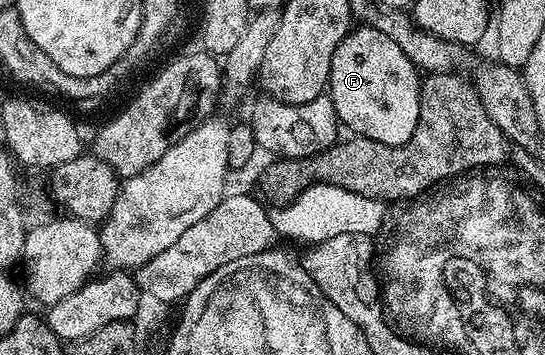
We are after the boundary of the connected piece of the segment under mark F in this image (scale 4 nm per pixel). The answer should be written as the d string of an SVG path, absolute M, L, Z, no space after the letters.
M361 23L350 28L349 34L341 40L339 47L335 47L335 55L331 59L327 96L333 101L338 122L344 128L346 125L350 129L348 131L350 134L384 145L402 145L407 143L407 139L411 139L415 123L419 123L421 82L417 66L411 63L411 59L407 59L399 43L394 43L388 35L383 35L383 31L374 29L372 24Z

